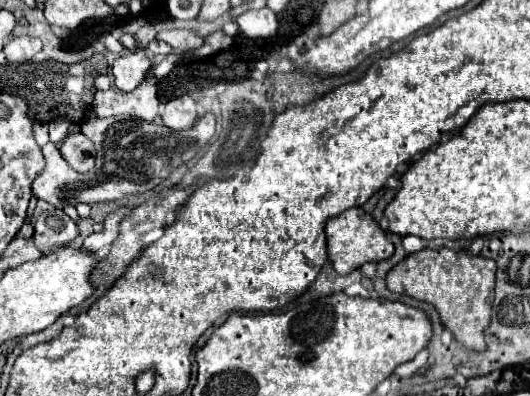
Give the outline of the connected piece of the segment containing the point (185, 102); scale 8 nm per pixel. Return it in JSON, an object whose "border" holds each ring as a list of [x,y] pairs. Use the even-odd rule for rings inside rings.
{"border":[[[181,96],[181,98],[175,98],[171,102],[167,102],[163,106],[163,112],[161,112],[161,118],[163,118],[163,124],[171,130],[187,130],[195,124],[197,120],[197,108],[195,108],[195,100],[191,100],[189,96]]]}

